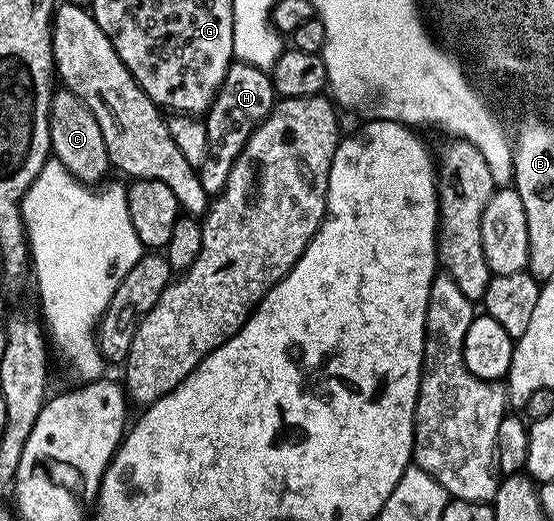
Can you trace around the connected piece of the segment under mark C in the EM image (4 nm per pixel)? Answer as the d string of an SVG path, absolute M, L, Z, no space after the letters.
M60 86L53 91L50 110L48 111L48 129L52 143L51 155L66 166L66 170L75 180L89 186L96 186L107 172L110 172L106 141L102 138L102 130L94 114L90 114L90 106L78 98L68 88Z

